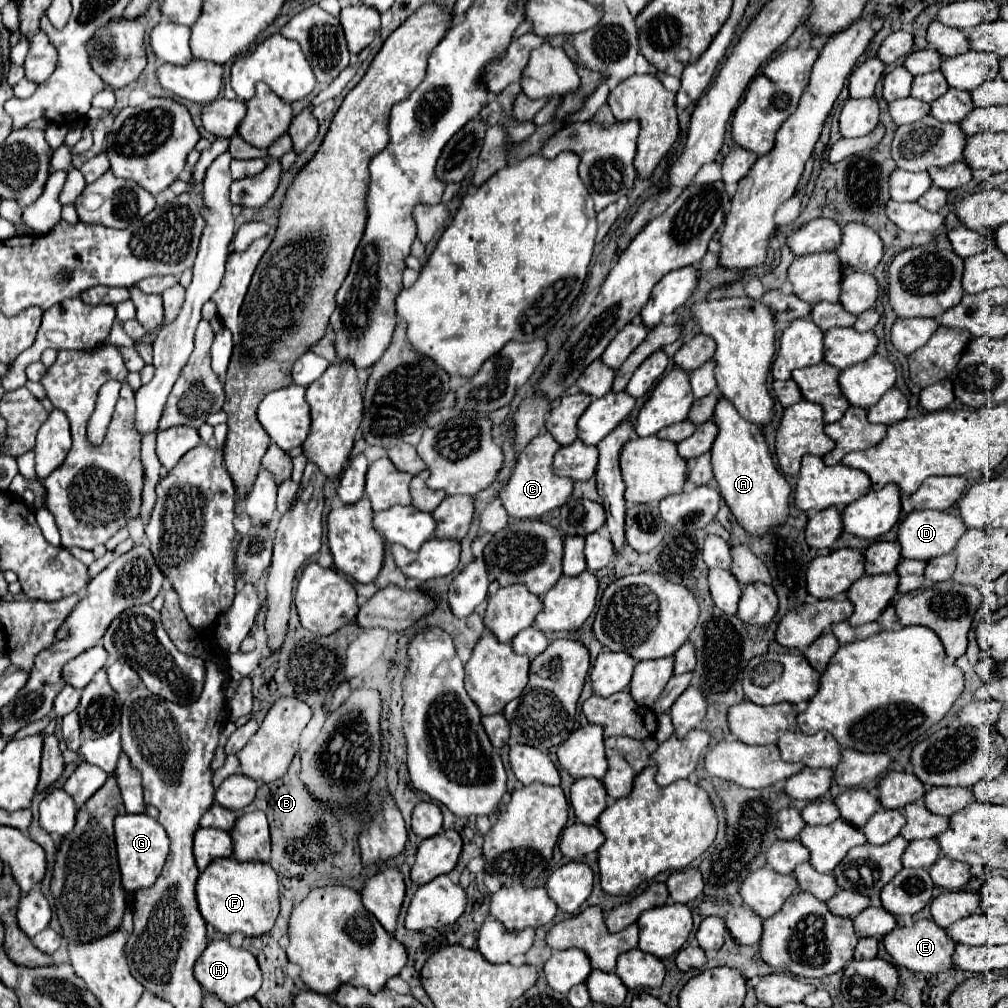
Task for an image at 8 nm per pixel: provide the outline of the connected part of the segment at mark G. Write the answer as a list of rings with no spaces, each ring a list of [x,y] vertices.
[[[146,813],[118,815],[114,821],[114,831],[116,831],[116,851],[118,851],[118,865],[124,889],[138,891],[142,887],[154,885],[158,873],[162,873],[162,865],[168,857],[168,843],[170,843],[162,825],[154,817],[148,817]]]

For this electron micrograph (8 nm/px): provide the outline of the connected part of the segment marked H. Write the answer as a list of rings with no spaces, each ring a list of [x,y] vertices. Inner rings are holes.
[[[212,941],[204,949],[204,953],[194,965],[194,977],[198,979],[204,991],[222,999],[228,1007],[254,997],[262,985],[262,973],[258,969],[258,961],[254,961],[254,955],[246,949],[232,947],[228,941]]]

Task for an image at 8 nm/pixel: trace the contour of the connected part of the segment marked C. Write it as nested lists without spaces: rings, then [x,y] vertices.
[[[550,433],[534,437],[528,447],[518,455],[516,469],[512,477],[508,479],[506,487],[500,491],[500,501],[506,507],[508,515],[514,519],[538,519],[540,515],[562,507],[568,497],[572,495],[572,485],[574,481],[566,477],[558,477],[552,473],[552,457],[560,449],[560,445],[554,441]]]

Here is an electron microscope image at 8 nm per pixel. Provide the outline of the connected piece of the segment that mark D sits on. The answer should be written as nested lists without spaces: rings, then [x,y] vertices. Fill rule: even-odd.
[[[914,511],[902,521],[898,531],[902,557],[928,561],[952,553],[964,531],[966,525],[954,513]]]

